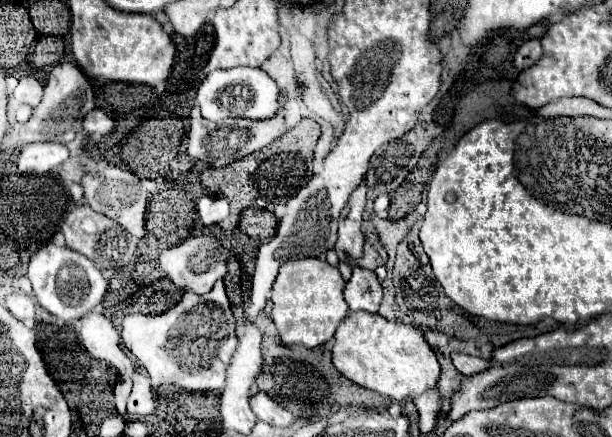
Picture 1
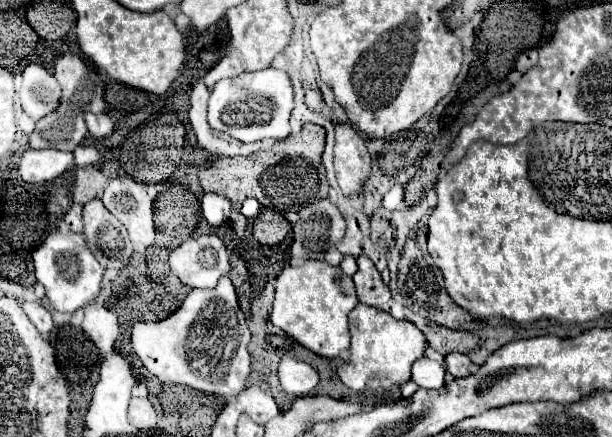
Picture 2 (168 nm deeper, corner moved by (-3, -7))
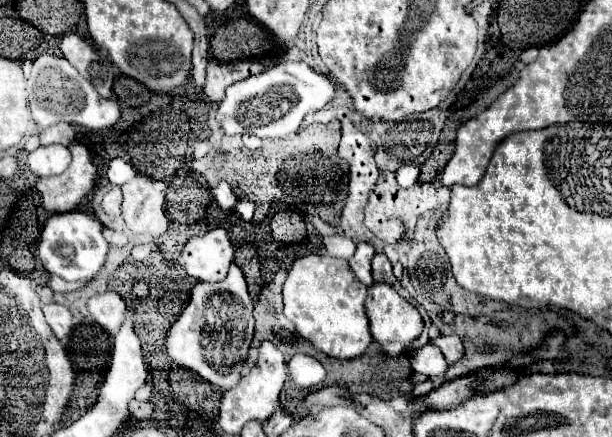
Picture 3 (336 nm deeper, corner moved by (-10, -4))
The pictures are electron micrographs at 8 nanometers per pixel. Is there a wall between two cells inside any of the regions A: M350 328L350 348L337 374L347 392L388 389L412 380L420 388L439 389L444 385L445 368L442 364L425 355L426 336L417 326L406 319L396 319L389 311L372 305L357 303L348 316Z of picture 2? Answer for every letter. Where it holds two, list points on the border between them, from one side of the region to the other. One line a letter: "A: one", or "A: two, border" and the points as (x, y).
A: two, border (425, 356), (422, 355), (410, 367), (411, 379)

